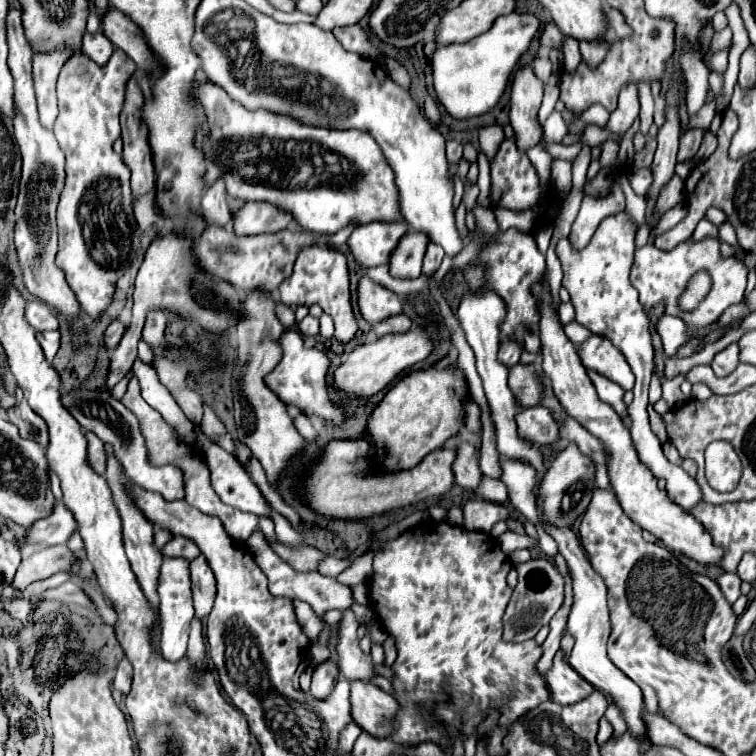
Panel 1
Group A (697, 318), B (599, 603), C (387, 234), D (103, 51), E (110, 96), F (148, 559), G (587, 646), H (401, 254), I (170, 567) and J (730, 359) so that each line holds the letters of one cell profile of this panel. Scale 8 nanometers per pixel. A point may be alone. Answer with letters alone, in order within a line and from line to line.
A
B G
C
D
E
F
H
I
J

